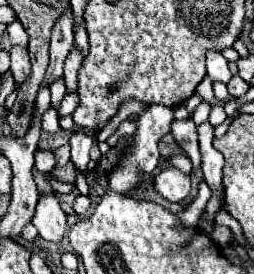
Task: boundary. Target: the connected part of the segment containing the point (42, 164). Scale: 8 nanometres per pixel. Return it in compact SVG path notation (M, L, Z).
M38 149L36 151L36 169L42 173L50 173L56 167L54 149Z

